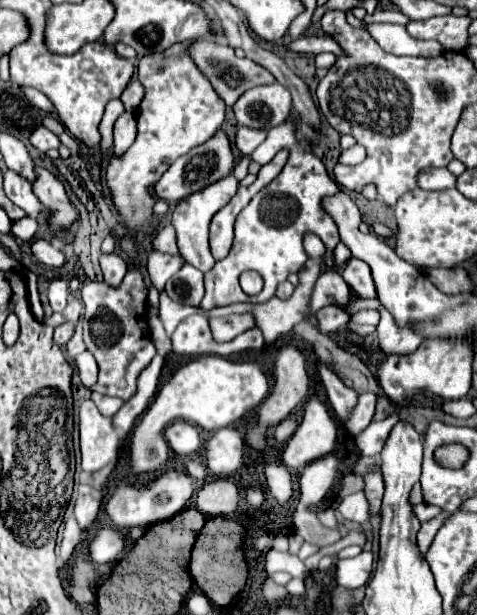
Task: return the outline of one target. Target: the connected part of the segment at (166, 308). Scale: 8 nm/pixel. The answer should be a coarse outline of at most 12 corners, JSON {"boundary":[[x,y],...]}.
{"boundary":[[160,293],[160,319],[168,335],[186,315],[200,309],[180,305]]}

